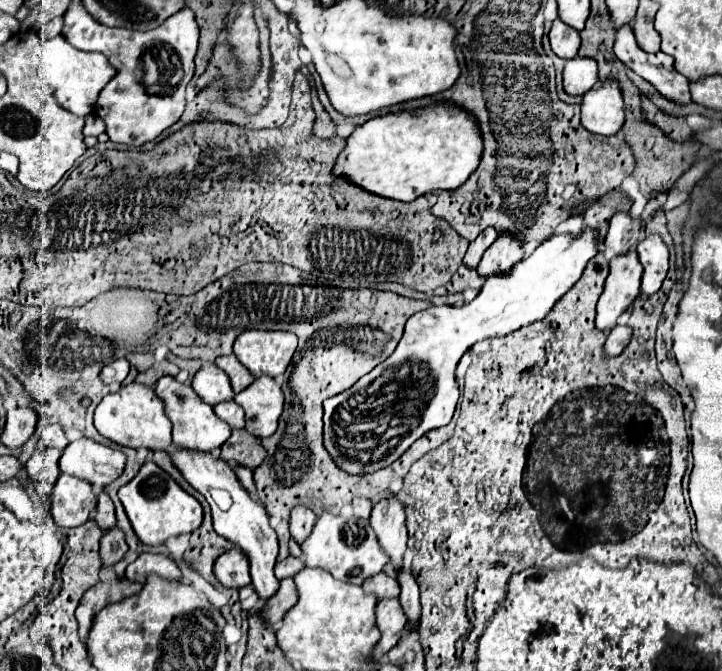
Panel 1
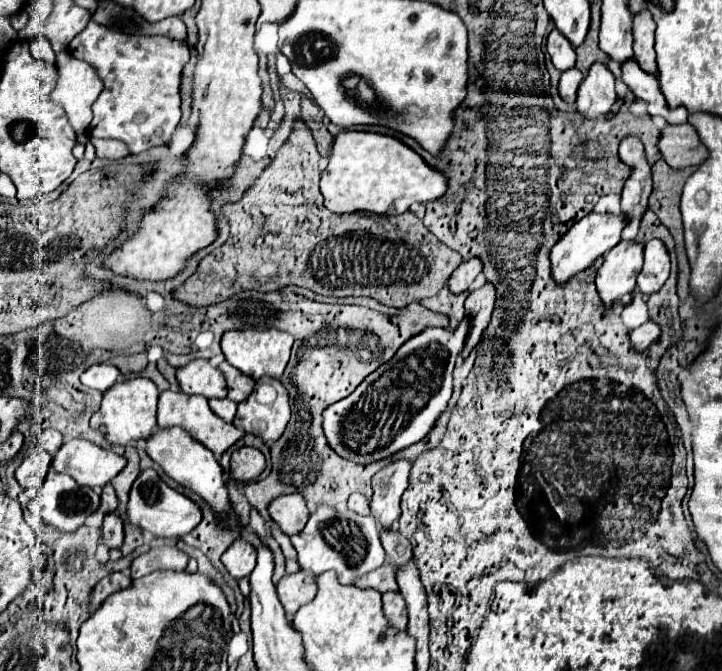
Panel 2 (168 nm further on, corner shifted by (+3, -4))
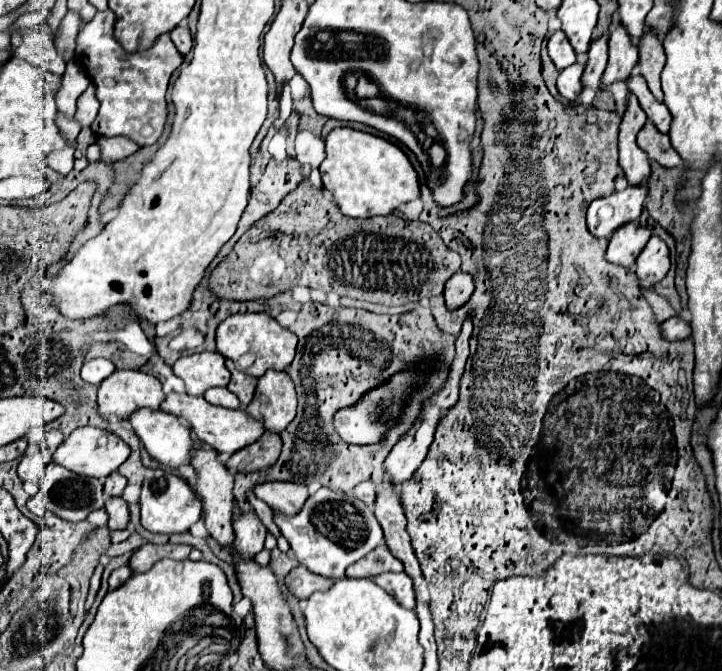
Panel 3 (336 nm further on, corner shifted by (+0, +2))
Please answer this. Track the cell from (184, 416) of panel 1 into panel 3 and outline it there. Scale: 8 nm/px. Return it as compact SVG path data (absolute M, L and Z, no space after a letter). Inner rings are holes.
M170 392L166 396L166 400L160 404L160 408L168 414L174 414L178 418L188 420L188 424L192 426L192 430L196 432L196 436L210 444L212 448L216 448L218 452L226 452L226 454L234 454L238 450L242 450L248 444L254 444L256 440L260 440L260 436L266 432L264 424L254 420L252 416L248 416L248 412L244 410L244 406L240 406L238 410L224 410L220 406L212 406L208 404L202 396L190 396L190 394L178 394L178 392Z

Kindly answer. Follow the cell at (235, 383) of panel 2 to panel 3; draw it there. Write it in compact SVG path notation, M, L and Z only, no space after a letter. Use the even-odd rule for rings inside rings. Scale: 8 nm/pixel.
M226 360L226 368L232 374L230 384L228 384L228 390L238 396L238 400L242 402L242 406L248 406L250 400L252 400L252 396L254 396L254 390L256 390L256 382L258 380L252 378L252 376L248 376L248 374L244 374L244 372L240 372L240 370L236 370L234 362L230 362L230 360Z

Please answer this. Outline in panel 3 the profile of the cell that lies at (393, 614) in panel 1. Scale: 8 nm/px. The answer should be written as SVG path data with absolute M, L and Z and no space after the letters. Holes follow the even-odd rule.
M406 572L400 574L380 574L372 578L380 588L384 588L388 594L392 594L404 608L414 608L414 586Z

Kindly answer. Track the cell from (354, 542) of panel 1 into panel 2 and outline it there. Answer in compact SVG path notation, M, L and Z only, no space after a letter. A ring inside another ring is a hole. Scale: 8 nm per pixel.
M319 506L303 532L295 534L291 538L291 544L295 546L303 570L309 570L311 574L321 574L325 570L335 570L341 584L355 584L357 578L363 574L379 568L385 560L385 550L379 540L379 528L373 516L361 516L355 512L339 514L331 506Z

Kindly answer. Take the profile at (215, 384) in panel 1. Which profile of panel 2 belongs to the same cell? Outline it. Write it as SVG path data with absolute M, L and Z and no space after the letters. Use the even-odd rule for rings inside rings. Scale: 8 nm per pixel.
M193 360L177 370L177 380L185 394L201 394L205 398L225 398L227 384L219 368L207 360Z

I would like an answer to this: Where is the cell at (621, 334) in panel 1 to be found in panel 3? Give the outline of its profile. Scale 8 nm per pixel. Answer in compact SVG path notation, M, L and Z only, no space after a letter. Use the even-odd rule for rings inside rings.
M674 316L666 322L662 322L662 326L664 326L662 328L664 338L668 338L668 340L686 340L686 338L690 338L690 332L692 332L690 324L680 316Z

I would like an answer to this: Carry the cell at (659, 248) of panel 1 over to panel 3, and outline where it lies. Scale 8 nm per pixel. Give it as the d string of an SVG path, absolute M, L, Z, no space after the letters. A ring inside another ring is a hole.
M652 236L636 258L636 274L640 280L656 284L666 276L668 270L670 270L668 246L658 236Z

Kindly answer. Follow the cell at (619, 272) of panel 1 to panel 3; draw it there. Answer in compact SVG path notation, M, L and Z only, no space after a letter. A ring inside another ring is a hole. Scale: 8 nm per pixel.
M636 220L620 226L612 236L606 252L606 260L612 264L620 264L626 268L632 268L636 262L636 256L648 242L652 232L644 226L640 226Z

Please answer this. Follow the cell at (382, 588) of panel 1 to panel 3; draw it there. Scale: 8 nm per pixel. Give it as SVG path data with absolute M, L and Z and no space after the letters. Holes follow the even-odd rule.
M380 544L368 556L360 558L360 562L352 564L346 570L346 576L348 578L374 578L382 572L402 572L402 570L404 570L402 562L390 554L386 544Z

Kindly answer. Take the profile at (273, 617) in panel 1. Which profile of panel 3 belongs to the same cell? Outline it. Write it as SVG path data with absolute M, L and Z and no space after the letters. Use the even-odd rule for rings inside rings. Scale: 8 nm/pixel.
M304 566L294 568L294 570L288 574L288 578L286 578L288 590L290 590L296 598L300 598L300 600L310 598L310 596L312 596L314 592L318 592L318 590L328 590L328 588L332 588L332 584L334 584L332 578L316 576L316 574L312 574L312 572L308 572L308 568L304 568Z

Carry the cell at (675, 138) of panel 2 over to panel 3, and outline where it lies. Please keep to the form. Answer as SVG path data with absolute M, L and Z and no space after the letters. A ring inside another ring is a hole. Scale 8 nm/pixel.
M646 122L644 128L638 132L638 146L648 154L650 160L656 160L664 168L672 166L682 166L682 158L678 152L672 148L668 134L656 132L652 122Z

